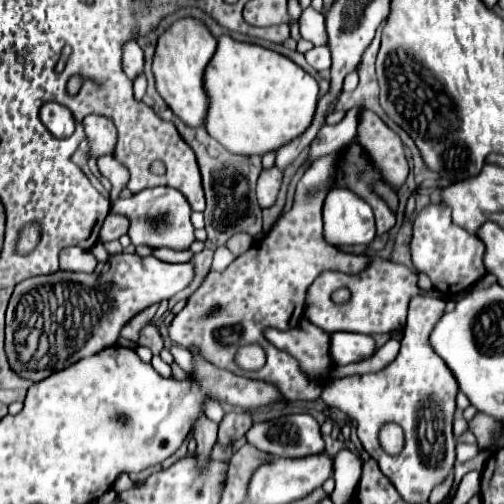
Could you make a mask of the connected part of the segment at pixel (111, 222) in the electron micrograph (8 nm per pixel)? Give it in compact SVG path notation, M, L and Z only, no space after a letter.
M110 212L100 228L100 242L110 242L110 240L118 240L120 236L124 236L128 232L128 218L120 216L116 212Z

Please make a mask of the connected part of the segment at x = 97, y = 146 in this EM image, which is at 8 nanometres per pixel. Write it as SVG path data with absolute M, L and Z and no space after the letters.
M90 114L82 120L82 126L84 126L84 132L90 142L90 156L92 158L104 156L106 152L110 152L114 148L116 128L108 118Z

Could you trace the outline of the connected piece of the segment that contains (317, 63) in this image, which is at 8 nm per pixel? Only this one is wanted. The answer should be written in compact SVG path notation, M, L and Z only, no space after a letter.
M327 45L314 47L305 53L305 59L317 71L330 69L331 53Z

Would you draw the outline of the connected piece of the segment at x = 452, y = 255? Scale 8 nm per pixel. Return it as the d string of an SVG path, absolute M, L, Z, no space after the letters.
M442 202L424 206L412 222L412 242L410 242L414 270L424 272L432 280L434 288L444 296L456 296L472 288L486 276L484 242L478 236L466 232L464 228L454 226L450 214L452 208Z

